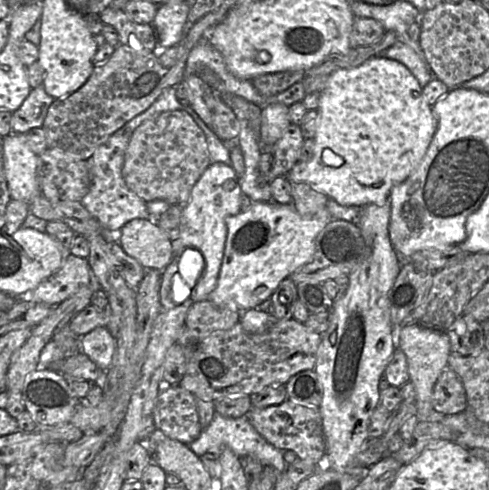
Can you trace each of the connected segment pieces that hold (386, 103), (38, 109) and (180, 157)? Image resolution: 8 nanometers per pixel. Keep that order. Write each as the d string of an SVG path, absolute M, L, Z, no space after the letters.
M380 55L366 60L361 65L350 69L339 69L329 75L326 86L320 93L320 102L317 109L318 125L314 138L314 155L309 161L298 161L286 175L279 177L289 177L295 182L306 183L314 189L326 194L329 199L333 199L340 205L346 207L363 207L368 204L385 205L390 203L390 192L392 188L407 179L417 168L422 160L436 130L436 119L432 112L432 107L428 105L423 95L423 88L411 71L402 63L382 57Z
M44 85L32 89L20 108L13 112L11 127L14 133L25 133L43 126L48 109L56 99L48 95Z
M183 110L162 112L137 127L125 152L122 175L127 187L145 201L164 200L170 205L188 202L192 188L211 164L206 137L194 119Z

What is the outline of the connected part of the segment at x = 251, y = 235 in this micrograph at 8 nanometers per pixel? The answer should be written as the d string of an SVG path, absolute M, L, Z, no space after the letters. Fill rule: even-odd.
M252 202L245 212L227 217L227 239L217 285L209 296L213 303L236 305L242 312L256 308L272 296L279 284L314 256L316 239L332 221L328 210L305 219L293 203Z

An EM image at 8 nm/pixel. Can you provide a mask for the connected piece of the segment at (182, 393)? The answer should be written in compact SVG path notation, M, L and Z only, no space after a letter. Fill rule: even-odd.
M179 384L164 386L154 407L154 426L171 439L187 445L194 442L203 430L200 424L196 397Z

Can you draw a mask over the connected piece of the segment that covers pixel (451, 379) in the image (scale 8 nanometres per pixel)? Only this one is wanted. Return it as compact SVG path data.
M446 366L435 384L432 405L445 415L461 413L468 407L464 384L450 366Z

